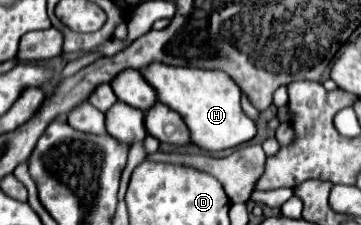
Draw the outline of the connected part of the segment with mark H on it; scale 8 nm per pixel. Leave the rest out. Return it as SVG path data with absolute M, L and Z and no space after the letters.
M150 65L142 75L156 89L160 103L166 103L180 113L192 133L192 143L198 147L206 151L224 151L238 147L256 135L256 123L242 113L240 87L224 71Z

